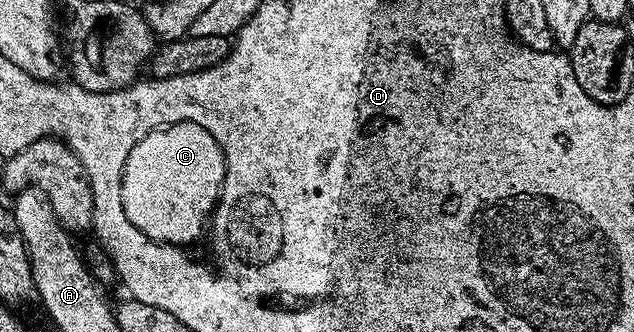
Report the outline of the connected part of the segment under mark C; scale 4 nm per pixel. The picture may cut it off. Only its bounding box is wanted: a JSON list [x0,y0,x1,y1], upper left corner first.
[114,124,225,246]

